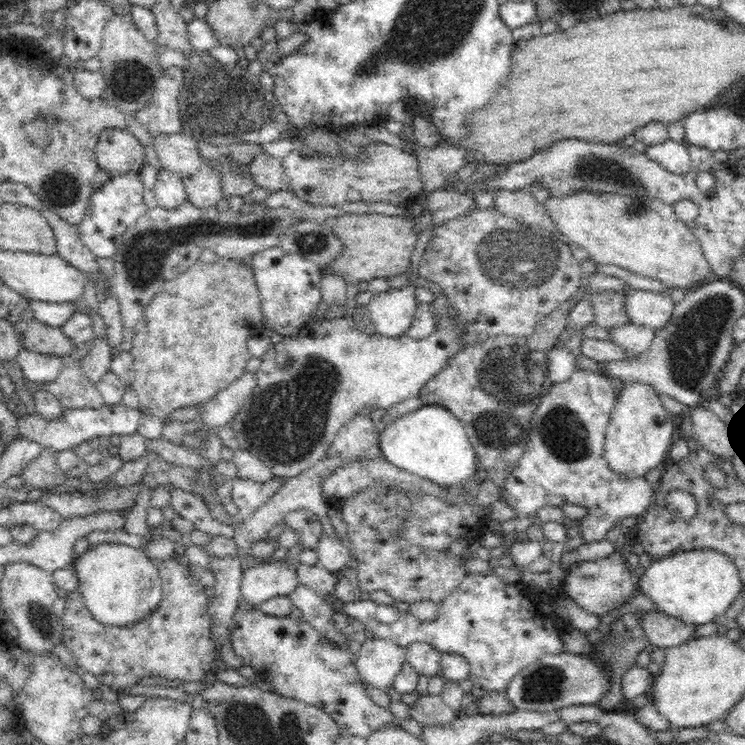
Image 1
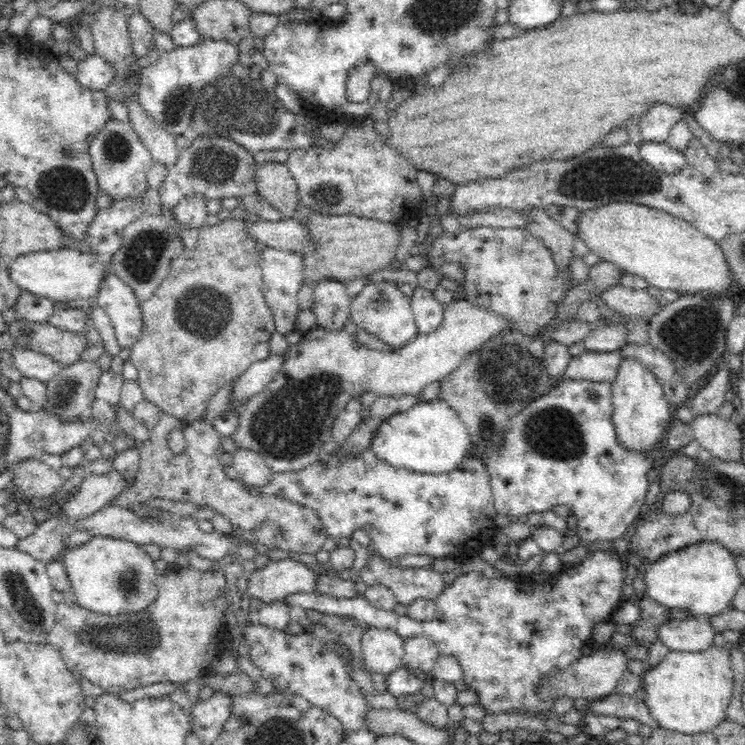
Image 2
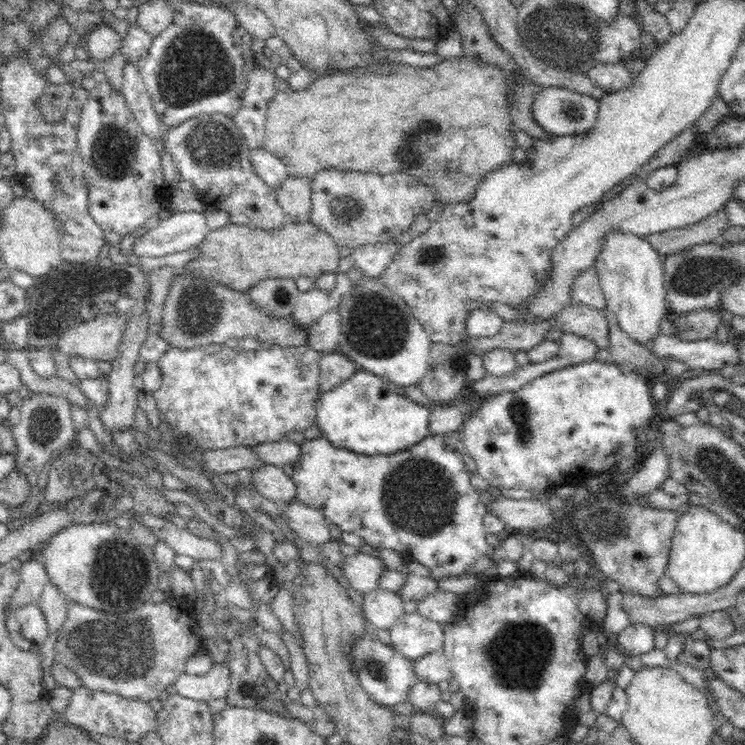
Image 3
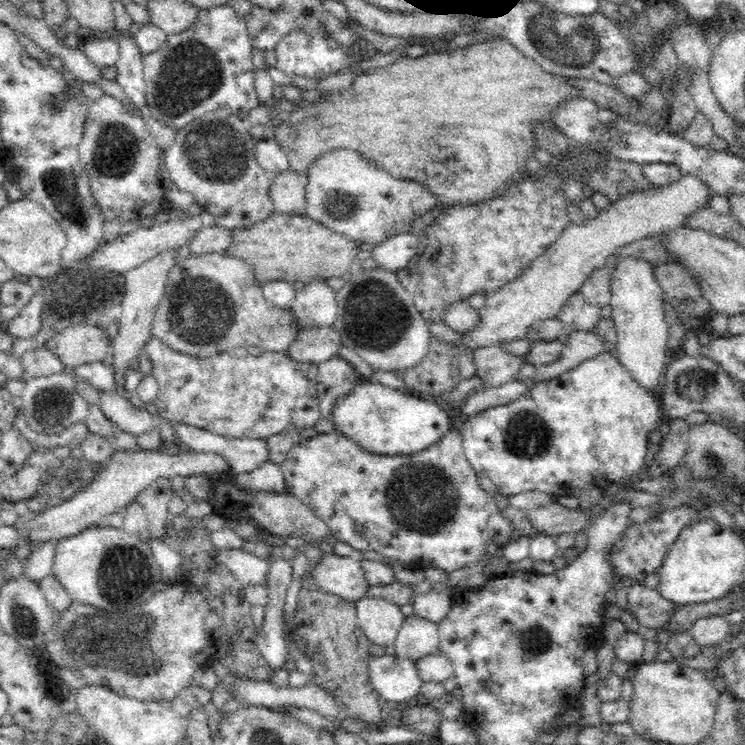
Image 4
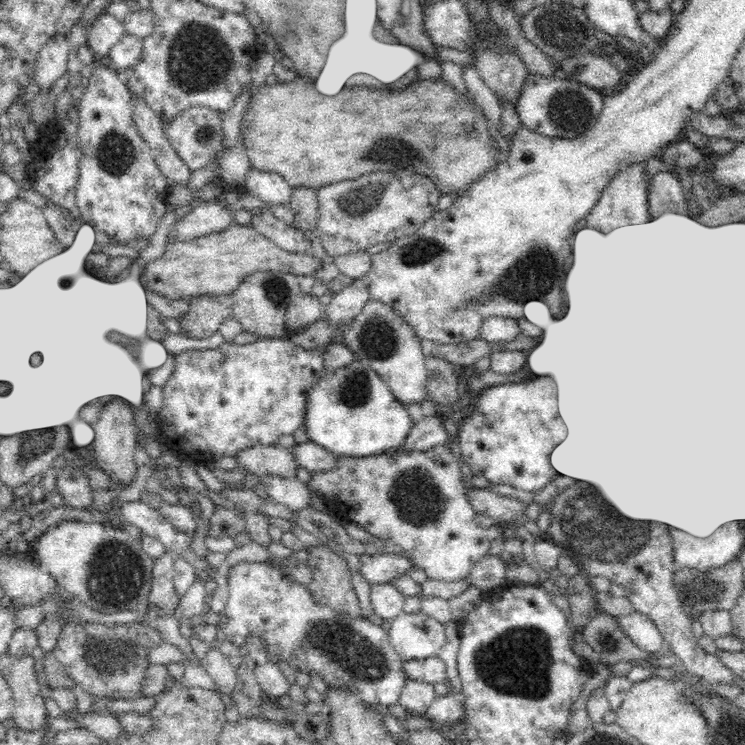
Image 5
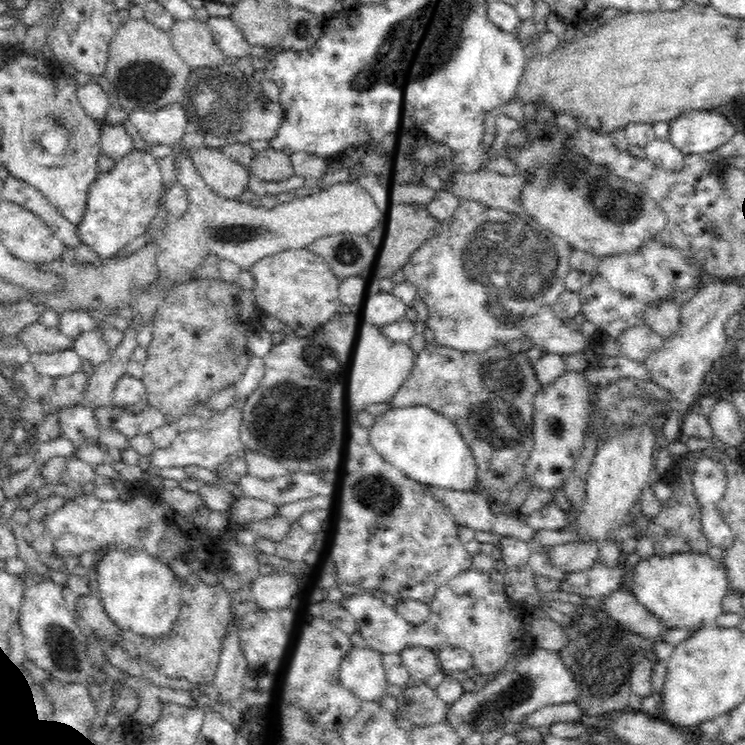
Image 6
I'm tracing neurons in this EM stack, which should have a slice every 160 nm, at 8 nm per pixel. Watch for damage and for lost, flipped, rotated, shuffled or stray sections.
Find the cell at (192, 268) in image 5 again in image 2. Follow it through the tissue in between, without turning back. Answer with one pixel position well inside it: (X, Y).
(350, 247)

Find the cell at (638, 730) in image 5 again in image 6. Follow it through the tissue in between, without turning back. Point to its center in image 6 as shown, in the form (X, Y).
(711, 674)

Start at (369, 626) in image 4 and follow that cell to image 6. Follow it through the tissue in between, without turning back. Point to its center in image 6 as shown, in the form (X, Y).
(363, 676)

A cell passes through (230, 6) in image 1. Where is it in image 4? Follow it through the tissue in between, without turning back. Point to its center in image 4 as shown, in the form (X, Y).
(174, 14)

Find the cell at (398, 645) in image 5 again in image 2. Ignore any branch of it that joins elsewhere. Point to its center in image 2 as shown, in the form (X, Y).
(420, 655)

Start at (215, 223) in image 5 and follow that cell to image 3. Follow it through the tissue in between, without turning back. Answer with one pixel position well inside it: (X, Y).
(179, 232)

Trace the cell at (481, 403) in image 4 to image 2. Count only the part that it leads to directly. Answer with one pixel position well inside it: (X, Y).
(590, 366)

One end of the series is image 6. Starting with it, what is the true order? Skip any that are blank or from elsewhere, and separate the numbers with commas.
6, 1, 2, 4, 3, 5

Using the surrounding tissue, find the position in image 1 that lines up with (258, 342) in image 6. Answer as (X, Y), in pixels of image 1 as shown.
(246, 339)

